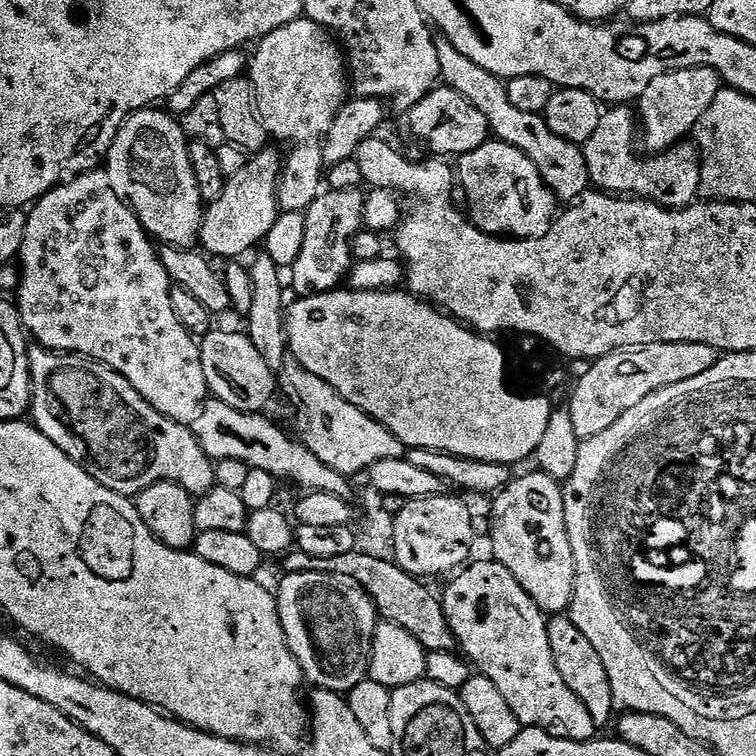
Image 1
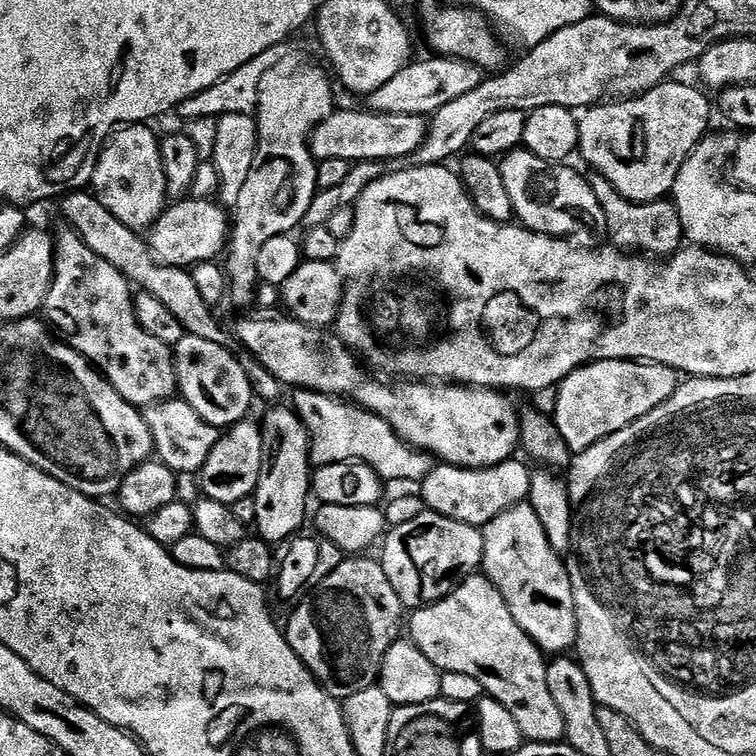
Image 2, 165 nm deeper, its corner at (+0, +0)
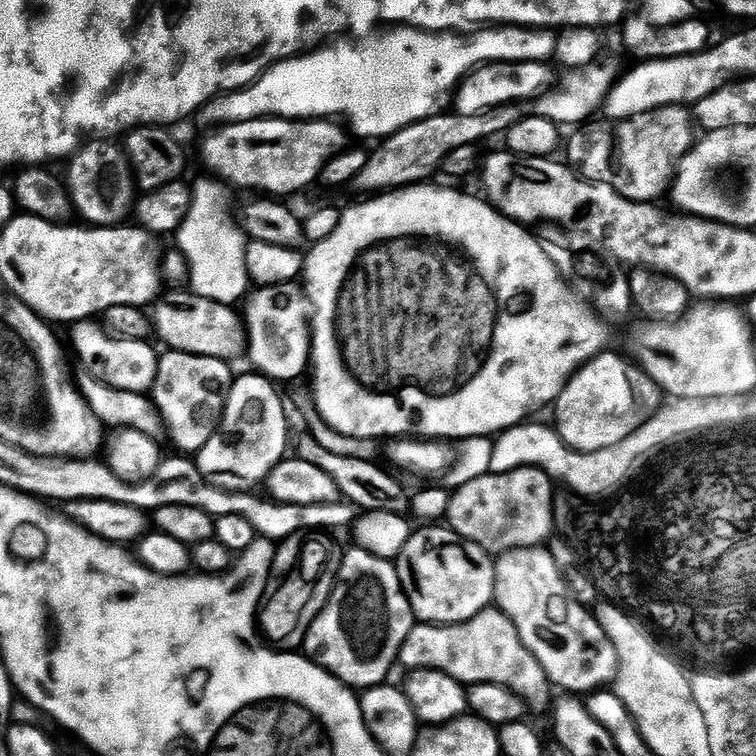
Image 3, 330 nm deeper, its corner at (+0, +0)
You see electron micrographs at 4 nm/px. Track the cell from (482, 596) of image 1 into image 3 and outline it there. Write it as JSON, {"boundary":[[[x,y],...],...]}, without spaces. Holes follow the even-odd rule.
{"boundary":[[[492,606],[461,624],[417,623],[402,646],[399,663],[405,664],[408,670],[432,668],[435,672],[445,672],[465,686],[497,684],[520,697],[536,712],[548,703],[549,707],[554,700],[554,688],[544,667],[530,654],[512,619]]]}

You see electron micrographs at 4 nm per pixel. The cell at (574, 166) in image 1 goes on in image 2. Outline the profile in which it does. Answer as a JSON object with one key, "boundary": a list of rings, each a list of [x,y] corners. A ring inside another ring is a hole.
{"boundary":[[[513,150],[499,161],[499,166],[515,219],[523,227],[544,236],[572,238],[579,228],[587,226],[586,217],[576,216],[572,200],[578,199],[587,190],[588,184],[574,169],[568,168],[567,163],[552,163],[527,150]]]}

